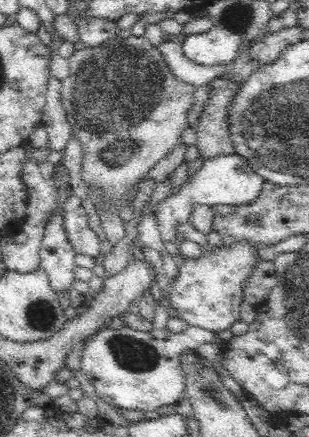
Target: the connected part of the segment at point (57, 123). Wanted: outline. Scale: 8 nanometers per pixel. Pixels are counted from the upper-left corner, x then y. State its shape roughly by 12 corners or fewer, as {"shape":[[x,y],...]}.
{"shape":[[49,74],[41,125],[48,146],[64,150],[71,136],[60,101],[61,81]]}

